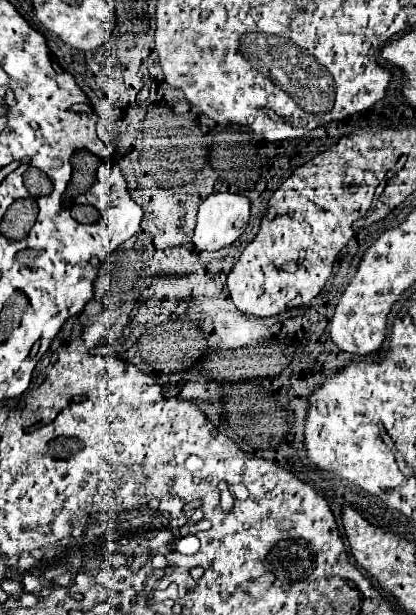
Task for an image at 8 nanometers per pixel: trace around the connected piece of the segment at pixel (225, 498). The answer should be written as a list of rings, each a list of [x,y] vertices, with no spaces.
[[[221,482],[218,485],[218,488],[221,492],[220,494],[220,503],[221,507],[224,511],[230,512],[233,508],[234,499],[231,493],[228,490],[228,487],[225,482]]]

